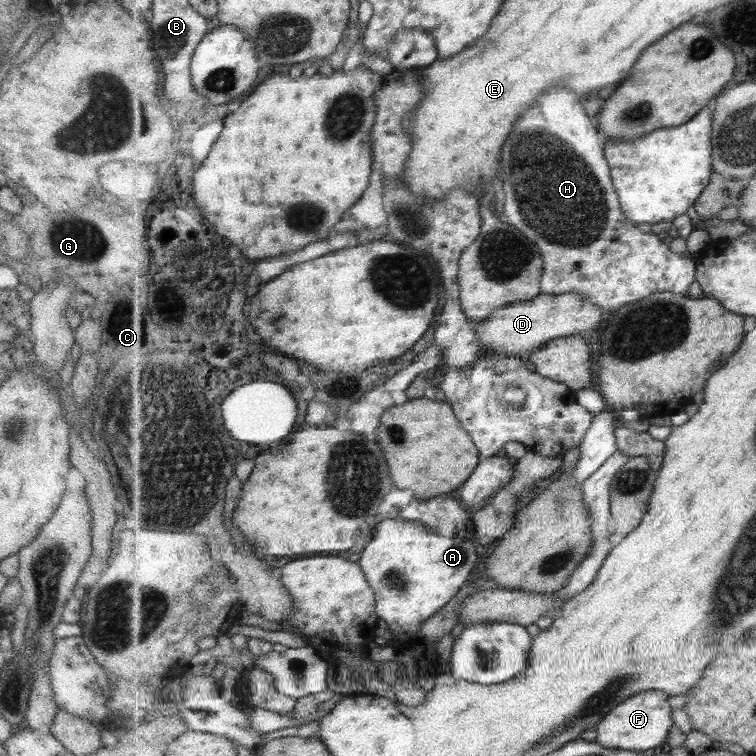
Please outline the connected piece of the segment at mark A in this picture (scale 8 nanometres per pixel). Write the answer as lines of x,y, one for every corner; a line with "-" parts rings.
389,518
377,526
377,536
367,546
369,550
365,550
361,564
363,564
363,570
367,572
367,580
371,580
370,585
375,590
375,596
377,596
378,617
386,623
392,636
395,636
395,642
399,640
399,636
405,642
409,642
409,640
417,642
418,633
422,632
422,624
456,598
479,562
478,547
475,539
468,540
465,535
457,537
439,535
419,521
402,518
401,520
391,520

